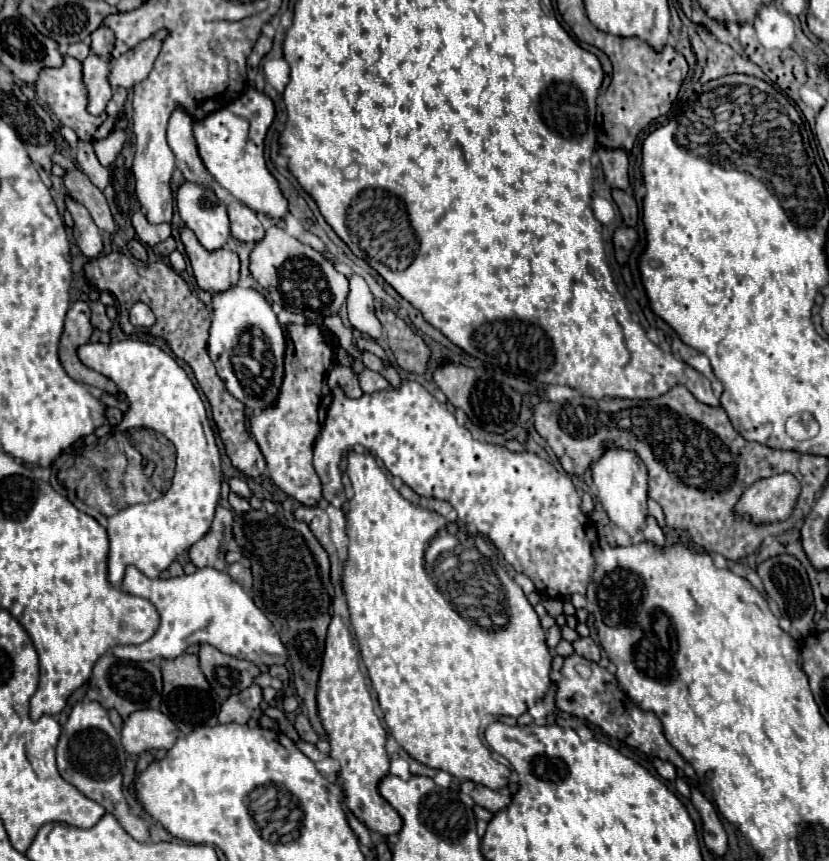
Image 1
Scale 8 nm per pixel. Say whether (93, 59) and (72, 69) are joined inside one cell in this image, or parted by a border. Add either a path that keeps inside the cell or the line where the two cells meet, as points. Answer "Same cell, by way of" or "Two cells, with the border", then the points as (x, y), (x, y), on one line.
Two cells, with the border (82, 62), (83, 80), (86, 84), (86, 89), (88, 90), (89, 95), (88, 110), (94, 115), (99, 115), (99, 112), (103, 112), (106, 110)

